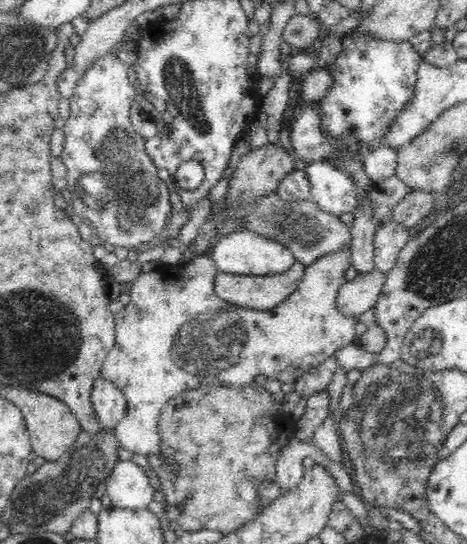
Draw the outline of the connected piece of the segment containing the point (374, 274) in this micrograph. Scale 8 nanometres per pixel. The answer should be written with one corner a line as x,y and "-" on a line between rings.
375,268
369,274
361,274
340,286
336,298
337,309
348,317
359,317
375,308
386,281
386,274

